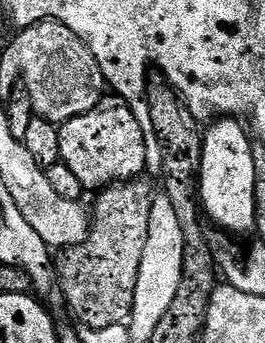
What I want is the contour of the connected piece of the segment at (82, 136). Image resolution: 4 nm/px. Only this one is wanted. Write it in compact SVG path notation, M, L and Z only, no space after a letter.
M105 96L91 112L60 123L61 161L83 184L86 192L100 192L118 182L137 180L147 170L146 127L139 124L125 99Z

